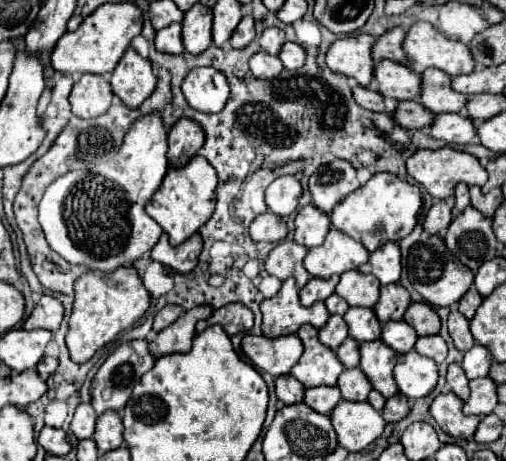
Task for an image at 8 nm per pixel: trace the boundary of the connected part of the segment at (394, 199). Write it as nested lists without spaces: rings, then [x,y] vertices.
[[[375,173],[365,185],[361,185],[353,195],[347,195],[331,213],[331,223],[335,229],[351,235],[353,239],[361,241],[367,251],[375,251],[385,241],[399,243],[407,237],[419,219],[421,211],[421,191],[417,185],[399,179],[397,175],[389,173]]]

